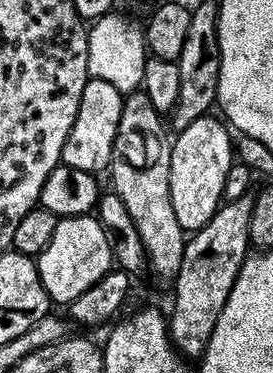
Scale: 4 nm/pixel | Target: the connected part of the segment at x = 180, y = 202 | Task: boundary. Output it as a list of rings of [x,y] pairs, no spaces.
[[[215,115],[199,117],[193,123],[189,123],[189,127],[178,130],[171,146],[169,195],[173,199],[177,223],[181,223],[184,231],[205,227],[205,223],[213,219],[213,215],[224,200],[226,177],[233,164],[231,157],[233,133],[218,116],[216,117]]]

